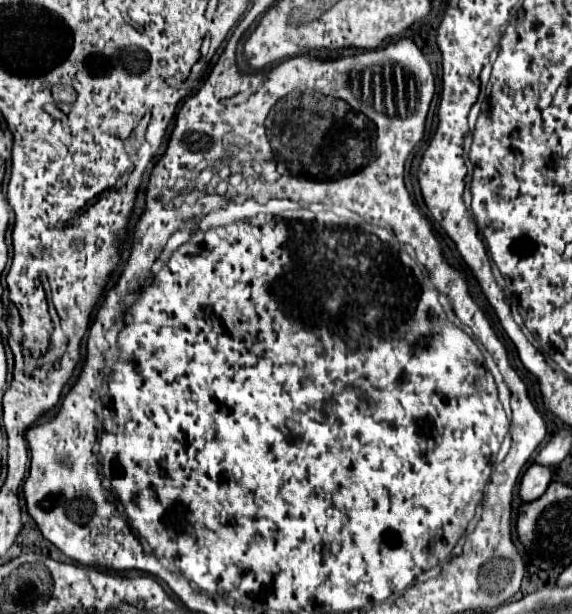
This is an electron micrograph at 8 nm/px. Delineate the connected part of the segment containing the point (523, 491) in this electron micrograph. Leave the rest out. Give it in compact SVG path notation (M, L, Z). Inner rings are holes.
M532 464L520 480L520 500L532 502L532 500L540 498L546 492L550 480L552 480L552 472L548 466Z

